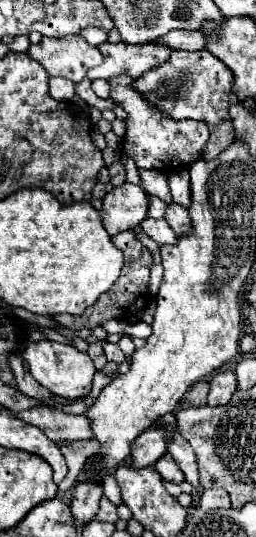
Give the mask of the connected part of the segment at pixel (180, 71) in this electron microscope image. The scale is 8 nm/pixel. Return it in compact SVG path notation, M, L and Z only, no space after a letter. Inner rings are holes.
M206 49L196 53L172 51L170 59L164 65L158 65L148 73L140 75L132 83L132 87L160 113L172 117L174 121L194 119L194 121L204 121L208 125L210 139L204 145L204 151L200 155L202 159L210 161L218 157L222 149L226 149L234 141L234 129L228 107L240 101L232 93L232 71L224 63L220 63L218 57L214 57L210 51Z

